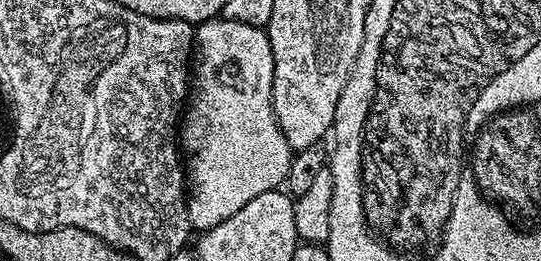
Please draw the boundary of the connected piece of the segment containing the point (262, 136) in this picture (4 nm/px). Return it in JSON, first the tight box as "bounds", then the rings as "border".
{"bounds":[178,17,293,233],"border":[[[216,17],[198,24],[193,31],[193,66],[189,71],[189,102],[181,115],[178,146],[186,170],[189,221],[202,233],[229,221],[241,205],[253,197],[276,190],[291,173],[293,154],[273,113],[273,49],[266,30],[241,21]]]}

